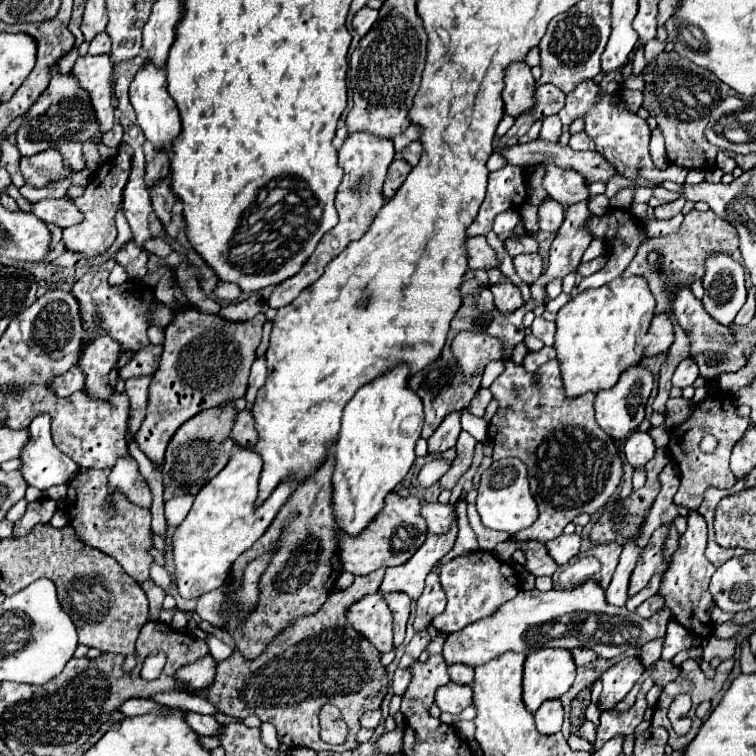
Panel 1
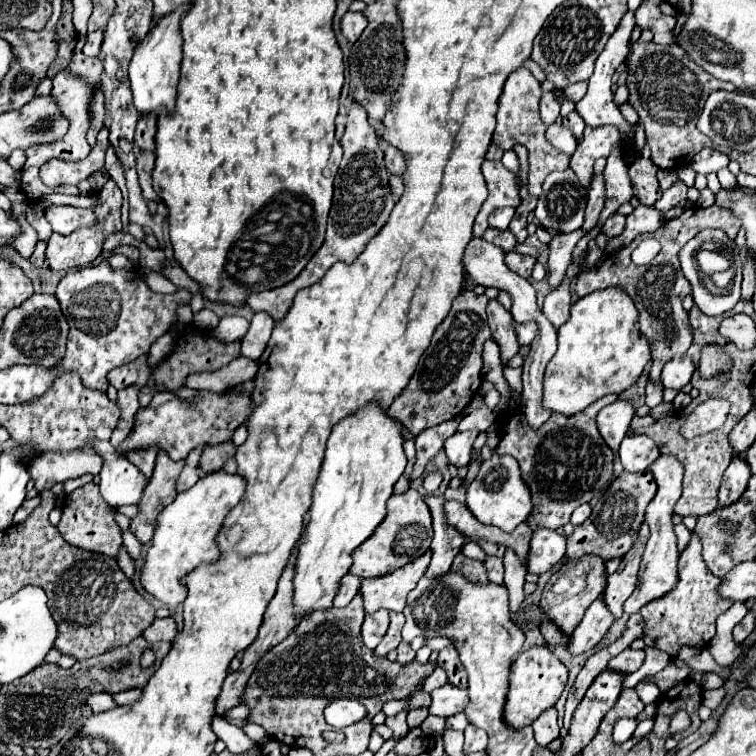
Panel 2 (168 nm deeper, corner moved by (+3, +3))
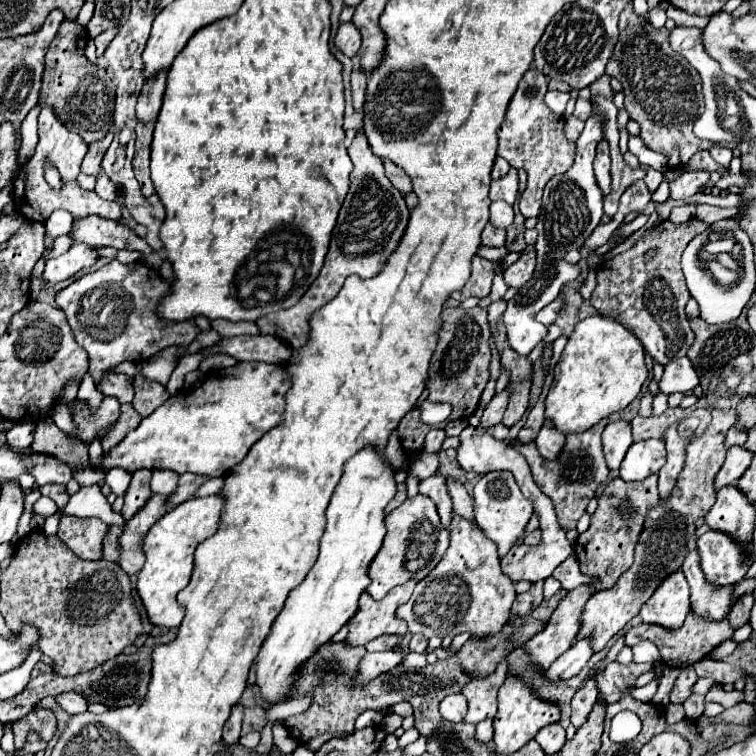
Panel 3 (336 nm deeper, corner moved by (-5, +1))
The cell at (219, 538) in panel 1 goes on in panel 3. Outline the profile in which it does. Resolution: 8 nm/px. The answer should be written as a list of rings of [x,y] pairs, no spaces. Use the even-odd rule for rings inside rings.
[[[217,495],[203,497],[203,499],[193,497],[193,499],[177,505],[175,509],[167,511],[145,535],[145,539],[143,539],[145,565],[137,575],[135,587],[143,601],[143,607],[147,609],[147,617],[155,627],[171,629],[183,621],[185,609],[179,607],[175,595],[181,589],[185,589],[191,579],[193,565],[195,565],[195,561],[193,561],[195,547],[217,531],[223,505],[225,505],[225,499],[217,497]]]

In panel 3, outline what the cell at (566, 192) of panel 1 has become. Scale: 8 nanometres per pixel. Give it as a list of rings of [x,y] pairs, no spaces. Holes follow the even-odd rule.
[[[531,67],[519,81],[519,87],[509,103],[505,121],[501,123],[497,135],[499,135],[499,149],[497,155],[503,157],[513,169],[525,169],[527,171],[527,189],[523,191],[519,199],[519,211],[527,217],[537,217],[541,209],[541,195],[547,185],[547,181],[553,175],[563,175],[569,171],[575,159],[575,143],[567,141],[563,133],[565,119],[555,117],[551,109],[545,105],[543,97],[547,93],[547,77]]]

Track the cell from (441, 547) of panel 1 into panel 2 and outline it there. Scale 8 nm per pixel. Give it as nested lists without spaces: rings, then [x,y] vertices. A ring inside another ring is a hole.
[[[431,551],[415,559],[415,563],[409,563],[407,567],[393,571],[391,575],[383,575],[381,579],[363,579],[361,593],[363,593],[365,611],[373,613],[381,607],[389,611],[403,611],[407,605],[405,603],[407,595],[411,593],[411,589],[415,589],[417,581],[423,577],[429,561],[431,561]]]

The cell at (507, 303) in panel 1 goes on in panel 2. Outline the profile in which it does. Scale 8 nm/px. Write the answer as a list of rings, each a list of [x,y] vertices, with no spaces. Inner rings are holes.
[[[497,299],[489,301],[487,315],[489,315],[489,327],[493,331],[493,337],[501,347],[501,359],[507,361],[519,351],[519,343],[515,339],[515,319]]]

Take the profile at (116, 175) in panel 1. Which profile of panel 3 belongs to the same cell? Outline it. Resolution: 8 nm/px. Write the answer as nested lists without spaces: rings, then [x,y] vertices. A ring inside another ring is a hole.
[[[73,243],[73,247],[55,257],[55,259],[49,259],[45,263],[45,271],[43,271],[43,279],[51,285],[55,283],[61,283],[69,277],[73,277],[77,271],[81,269],[87,269],[87,267],[93,267],[95,261],[97,261],[97,251],[89,245],[83,245],[83,243]]]

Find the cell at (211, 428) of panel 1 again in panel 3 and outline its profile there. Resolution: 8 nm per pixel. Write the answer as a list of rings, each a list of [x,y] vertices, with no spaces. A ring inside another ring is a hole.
[[[153,495],[147,505],[125,525],[119,537],[119,567],[133,577],[143,567],[143,537],[165,515],[165,495]]]

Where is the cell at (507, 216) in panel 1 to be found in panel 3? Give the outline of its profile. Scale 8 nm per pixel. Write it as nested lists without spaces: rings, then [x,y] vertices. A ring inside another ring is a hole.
[[[493,201],[489,211],[491,211],[491,219],[489,221],[493,225],[497,225],[497,227],[507,229],[513,223],[513,207],[507,205],[505,201]]]

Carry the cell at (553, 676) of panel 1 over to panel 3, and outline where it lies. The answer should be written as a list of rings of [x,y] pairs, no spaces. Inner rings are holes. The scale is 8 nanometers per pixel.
[[[507,677],[499,689],[499,711],[493,721],[495,753],[511,755],[511,753],[519,751],[527,741],[531,741],[537,735],[539,729],[543,729],[545,725],[557,723],[557,721],[559,721],[559,707],[557,705],[539,701],[525,683],[521,683],[515,677]]]

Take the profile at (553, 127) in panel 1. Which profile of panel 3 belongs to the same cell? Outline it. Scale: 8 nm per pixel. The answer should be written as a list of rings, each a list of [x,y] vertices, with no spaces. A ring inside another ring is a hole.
[[[549,89],[547,95],[545,95],[545,103],[547,103],[547,107],[549,107],[553,113],[557,113],[557,115],[563,115],[567,101],[569,101],[569,93],[561,93],[561,91],[553,91],[553,89]]]

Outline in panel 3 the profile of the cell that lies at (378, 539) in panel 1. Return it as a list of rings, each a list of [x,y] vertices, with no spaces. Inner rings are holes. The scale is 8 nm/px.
[[[415,495],[413,499],[403,501],[385,517],[385,525],[387,537],[383,539],[383,549],[369,567],[371,585],[367,587],[367,593],[373,599],[383,599],[393,587],[403,585],[409,579],[421,581],[427,577],[429,571],[443,559],[449,547],[449,531],[439,521],[439,513],[433,501],[425,495]]]

